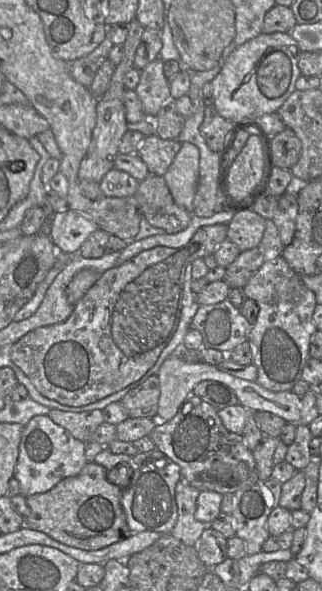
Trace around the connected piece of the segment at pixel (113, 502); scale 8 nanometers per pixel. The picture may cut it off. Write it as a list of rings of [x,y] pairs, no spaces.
[[[87,462],[77,475],[61,480],[45,493],[26,497],[29,515],[24,525],[68,546],[82,550],[102,549],[132,534],[121,504],[122,492],[107,480],[101,465]]]

